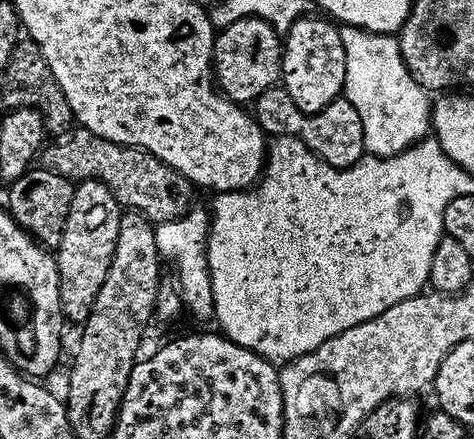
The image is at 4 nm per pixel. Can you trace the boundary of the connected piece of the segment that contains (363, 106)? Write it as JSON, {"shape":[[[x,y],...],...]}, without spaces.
{"shape":[[[344,26],[343,32],[343,44],[347,50],[347,85],[345,88],[345,99],[351,102],[351,107],[354,118],[361,121],[363,126],[363,145],[367,155],[395,155],[398,151],[405,151],[408,147],[412,147],[414,143],[419,142],[420,139],[424,138],[428,134],[431,125],[431,109],[433,106],[432,100],[429,98],[428,92],[424,91],[421,85],[417,85],[417,81],[413,81],[413,77],[409,73],[409,69],[405,65],[405,61],[401,57],[401,49],[399,48],[399,40],[394,34],[384,33],[381,31],[366,31],[360,27],[349,27]]]}

